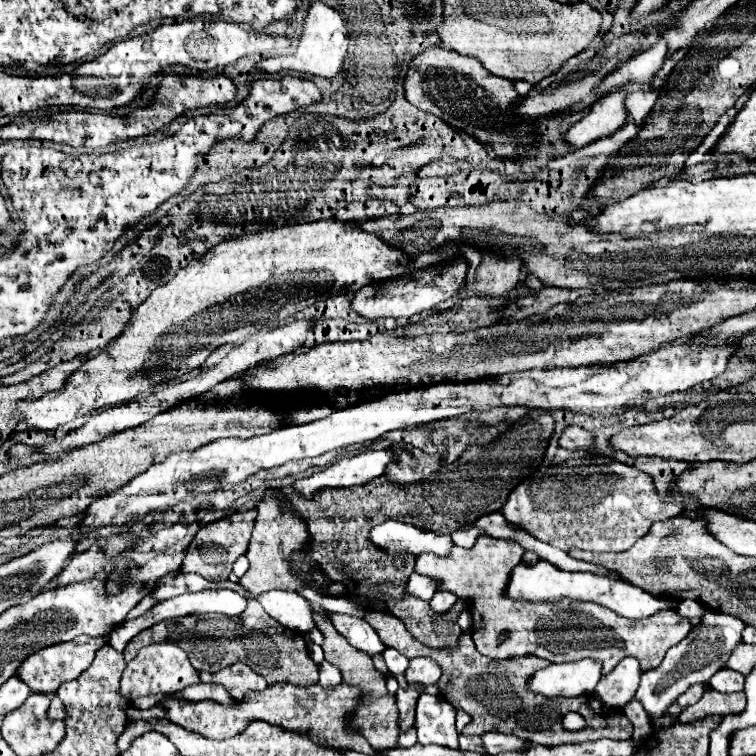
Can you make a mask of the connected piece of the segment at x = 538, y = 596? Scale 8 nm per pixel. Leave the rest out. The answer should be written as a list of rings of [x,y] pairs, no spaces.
[[[540,559],[532,567],[526,567],[526,565],[516,567],[516,571],[512,573],[512,579],[508,583],[506,595],[512,599],[528,599],[528,601],[558,601],[562,597],[584,599],[584,601],[600,603],[600,605],[616,611],[618,615],[624,615],[630,619],[642,619],[642,617],[650,617],[662,609],[674,609],[674,603],[670,599],[660,599],[660,597],[648,595],[640,587],[634,587],[626,581],[588,573],[588,571],[574,571],[574,573],[562,571],[544,559]]]

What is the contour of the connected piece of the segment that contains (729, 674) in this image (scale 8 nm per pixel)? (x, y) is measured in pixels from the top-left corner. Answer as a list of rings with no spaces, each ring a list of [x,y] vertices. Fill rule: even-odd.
[[[720,669],[712,679],[710,679],[710,687],[718,693],[734,693],[734,691],[742,691],[744,687],[744,675],[736,673],[736,671],[728,671],[728,669]]]

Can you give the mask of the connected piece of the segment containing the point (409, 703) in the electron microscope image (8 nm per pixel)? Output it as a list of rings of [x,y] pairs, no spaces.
[[[410,683],[406,689],[398,689],[396,691],[396,699],[398,699],[399,719],[398,724],[400,733],[410,729],[414,725],[414,713],[416,713],[416,701],[418,697],[424,693],[420,683]]]

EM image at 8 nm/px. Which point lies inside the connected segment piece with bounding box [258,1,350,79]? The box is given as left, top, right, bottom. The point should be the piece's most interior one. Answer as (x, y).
(322, 49)

